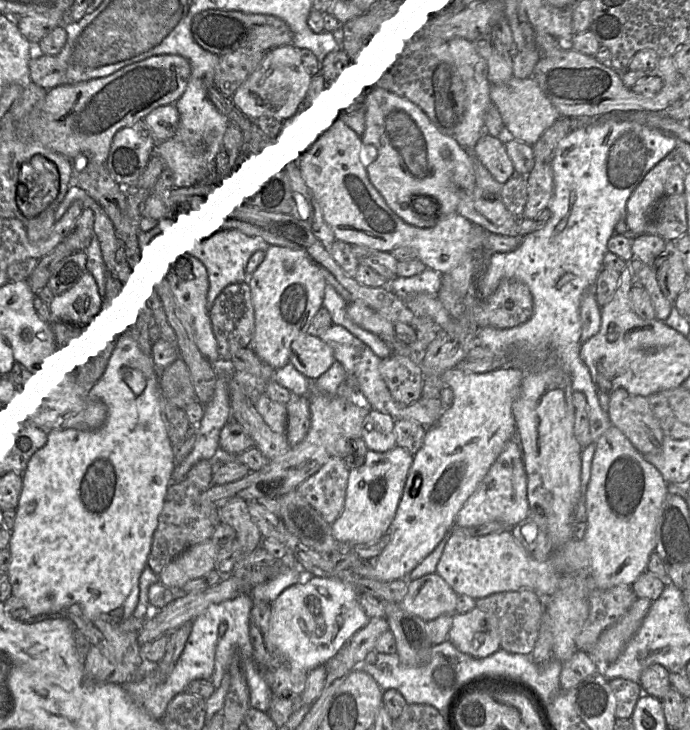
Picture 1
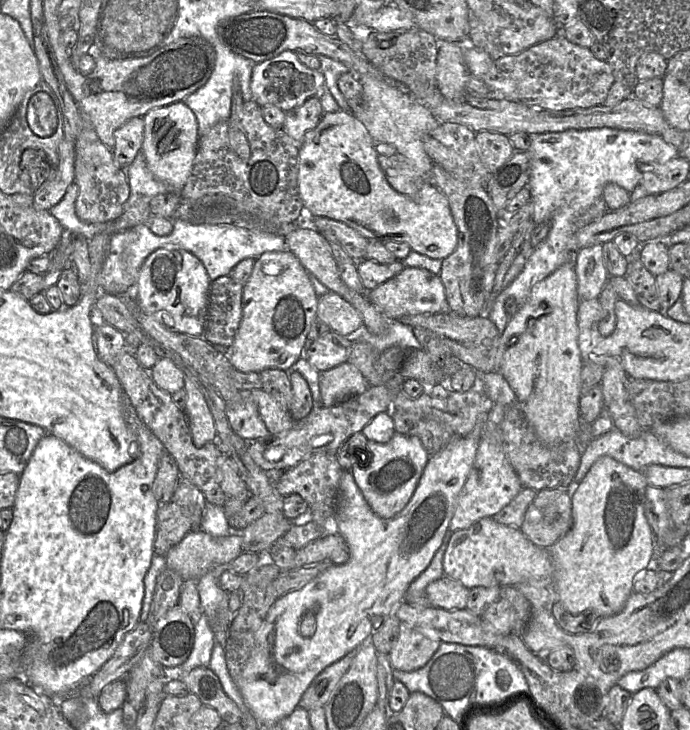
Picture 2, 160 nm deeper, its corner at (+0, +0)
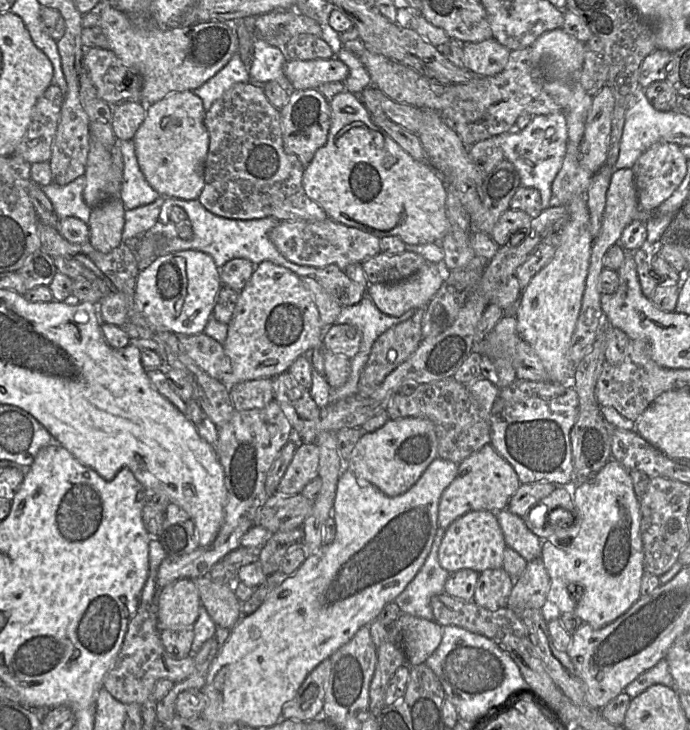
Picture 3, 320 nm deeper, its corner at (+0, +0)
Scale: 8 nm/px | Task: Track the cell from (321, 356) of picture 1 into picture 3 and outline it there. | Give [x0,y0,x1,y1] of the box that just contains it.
[323,324,361,359]

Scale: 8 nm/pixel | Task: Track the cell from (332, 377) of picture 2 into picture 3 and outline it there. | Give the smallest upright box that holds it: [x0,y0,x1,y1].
[221,261,350,389]

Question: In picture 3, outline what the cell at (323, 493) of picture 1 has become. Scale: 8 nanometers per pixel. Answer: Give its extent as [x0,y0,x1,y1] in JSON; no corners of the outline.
[276,442,319,494]

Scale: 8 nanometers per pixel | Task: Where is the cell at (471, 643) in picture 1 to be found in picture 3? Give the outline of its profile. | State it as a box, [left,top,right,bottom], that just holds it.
[507,557,549,614]

